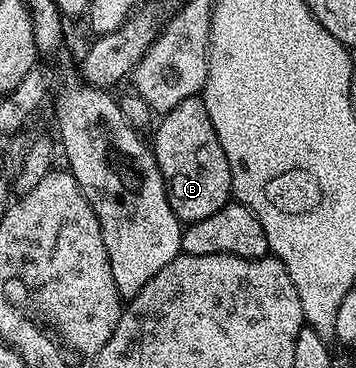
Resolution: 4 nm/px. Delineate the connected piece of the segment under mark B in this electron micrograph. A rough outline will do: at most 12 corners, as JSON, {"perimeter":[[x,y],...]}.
{"perimeter":[[202,98],[154,128],[153,150],[184,225],[232,202]]}

